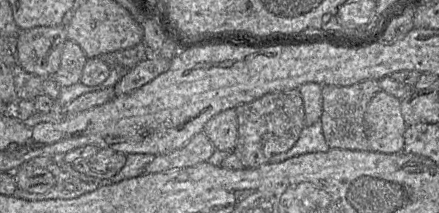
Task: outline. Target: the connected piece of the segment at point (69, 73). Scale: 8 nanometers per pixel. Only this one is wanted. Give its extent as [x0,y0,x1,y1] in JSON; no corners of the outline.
[53,40,87,86]

